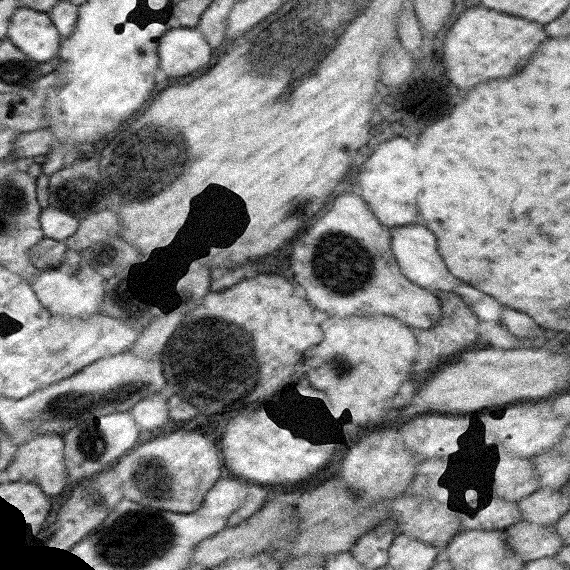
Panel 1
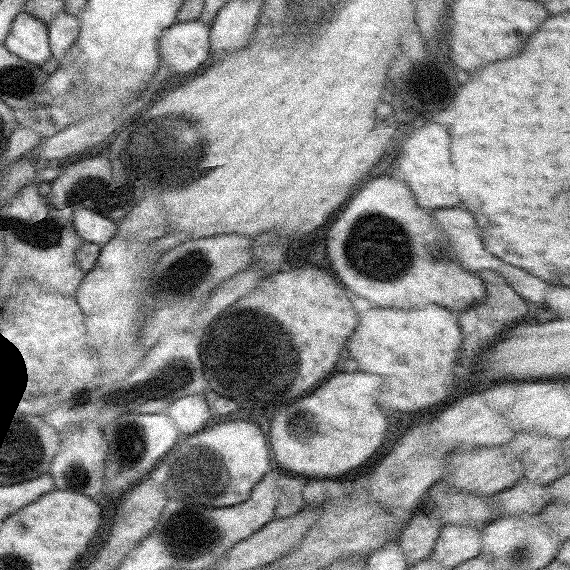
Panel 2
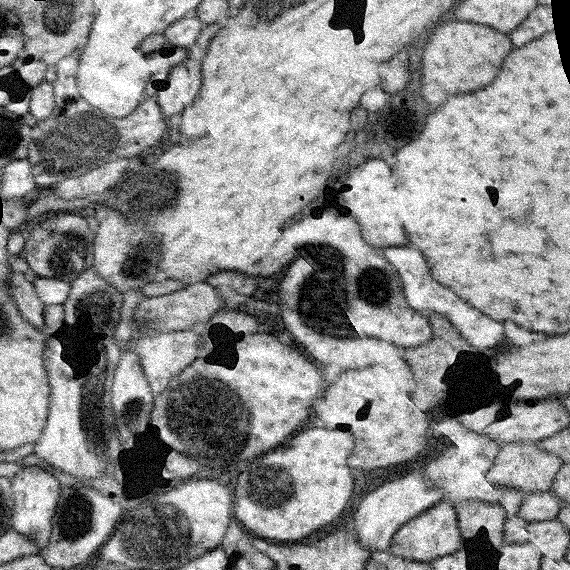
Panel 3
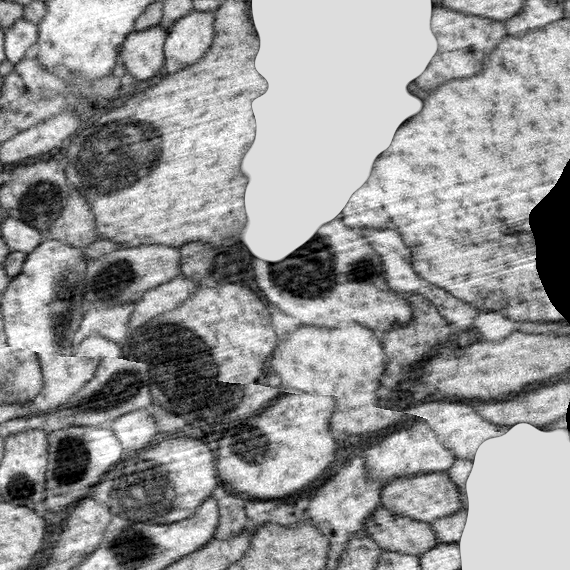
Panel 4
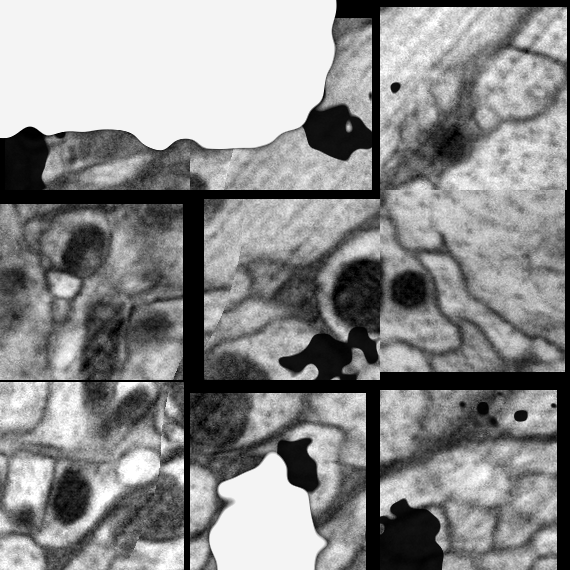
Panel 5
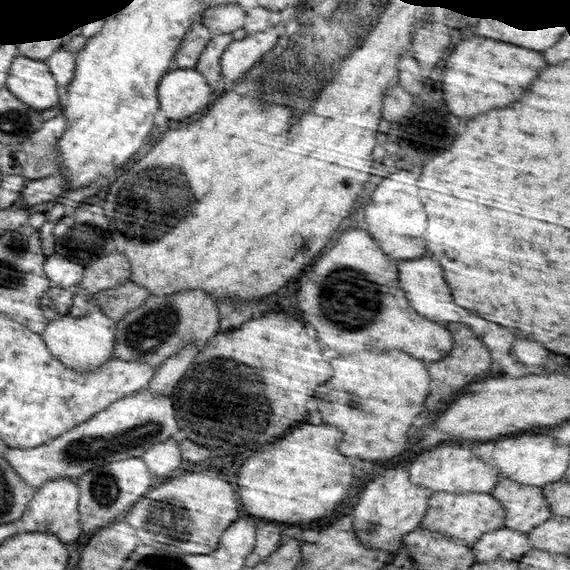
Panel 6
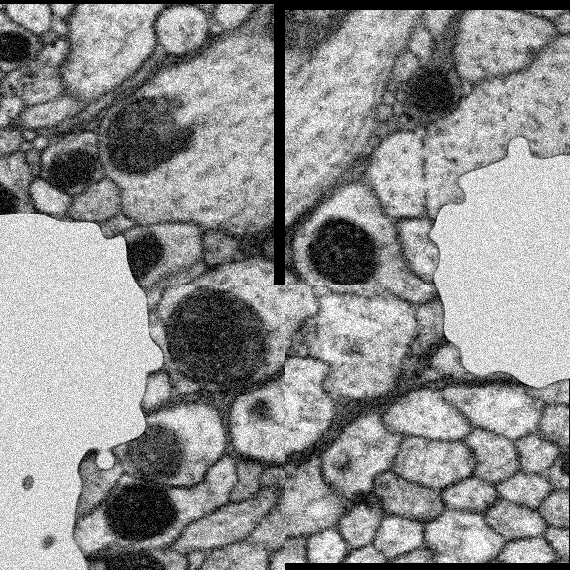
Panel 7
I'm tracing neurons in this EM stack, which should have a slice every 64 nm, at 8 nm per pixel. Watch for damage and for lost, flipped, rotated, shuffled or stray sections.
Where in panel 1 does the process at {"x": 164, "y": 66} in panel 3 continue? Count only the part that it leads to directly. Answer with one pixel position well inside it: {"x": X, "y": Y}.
{"x": 181, "y": 51}

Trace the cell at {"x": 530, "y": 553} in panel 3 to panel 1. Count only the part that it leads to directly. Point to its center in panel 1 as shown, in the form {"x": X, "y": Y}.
{"x": 545, "y": 506}

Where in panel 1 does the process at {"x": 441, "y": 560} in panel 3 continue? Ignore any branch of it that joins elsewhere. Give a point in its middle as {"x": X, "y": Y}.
{"x": 490, "y": 513}

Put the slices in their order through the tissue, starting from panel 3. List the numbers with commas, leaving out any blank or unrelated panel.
3, 5, 4, 2, 7, 6, 1

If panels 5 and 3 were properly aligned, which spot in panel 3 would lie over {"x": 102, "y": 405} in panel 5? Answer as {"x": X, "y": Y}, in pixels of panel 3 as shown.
{"x": 100, "y": 419}

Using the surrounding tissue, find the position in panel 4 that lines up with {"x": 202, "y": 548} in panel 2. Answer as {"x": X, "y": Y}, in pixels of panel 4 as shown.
{"x": 145, "y": 563}

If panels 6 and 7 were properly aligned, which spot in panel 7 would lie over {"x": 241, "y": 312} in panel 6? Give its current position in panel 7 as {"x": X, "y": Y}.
{"x": 222, "y": 252}

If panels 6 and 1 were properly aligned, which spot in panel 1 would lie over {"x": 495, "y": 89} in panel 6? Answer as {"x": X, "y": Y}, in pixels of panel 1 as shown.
{"x": 497, "y": 60}

